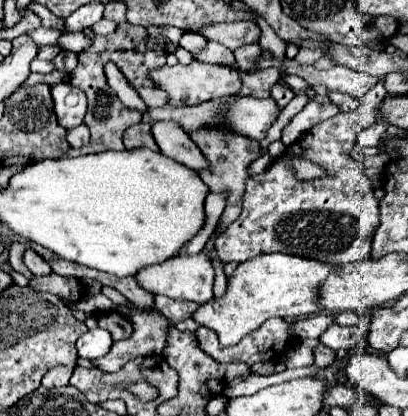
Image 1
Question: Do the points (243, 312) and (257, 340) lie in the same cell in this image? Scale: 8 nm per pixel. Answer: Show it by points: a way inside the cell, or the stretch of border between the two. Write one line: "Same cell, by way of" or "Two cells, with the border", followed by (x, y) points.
Two cells, with the border (229, 346), (238, 344), (244, 335), (256, 331), (268, 319), (277, 317)

